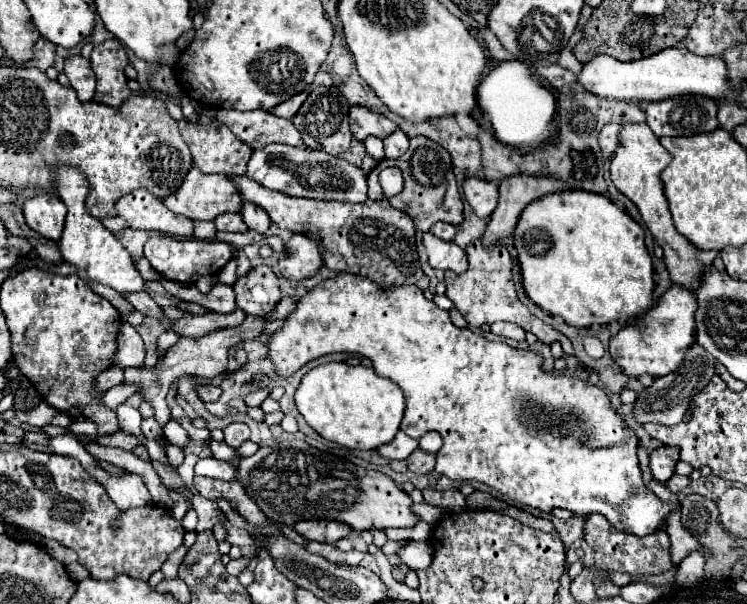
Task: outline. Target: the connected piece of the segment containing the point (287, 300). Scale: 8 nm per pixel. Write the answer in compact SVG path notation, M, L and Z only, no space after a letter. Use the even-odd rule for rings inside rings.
M282 297L280 301L278 301L278 305L274 307L274 311L270 313L270 315L266 315L266 317L262 317L264 321L280 321L280 319L284 319L286 315L290 315L292 311L296 309L296 299L294 297Z

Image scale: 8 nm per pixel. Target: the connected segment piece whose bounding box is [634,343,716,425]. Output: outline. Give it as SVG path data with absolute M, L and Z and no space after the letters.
M694 343L686 351L682 365L674 373L656 379L648 389L644 389L638 395L638 399L634 403L634 419L638 423L654 421L654 423L662 423L662 425L678 425L684 419L694 395L708 385L710 377L714 375L714 369L716 369L716 359L708 351L704 351L698 343Z

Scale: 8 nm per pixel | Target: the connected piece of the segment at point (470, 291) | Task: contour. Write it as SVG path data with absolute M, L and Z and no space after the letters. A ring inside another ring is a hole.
M476 239L466 247L466 253L468 253L468 261L470 261L468 271L462 275L458 275L454 271L446 271L444 283L446 283L446 297L454 303L454 307L464 315L464 319L472 327L480 327L484 323L492 325L494 321L510 321L510 323L520 325L526 331L532 331L546 345L550 345L554 341L562 341L564 351L568 355L572 355L570 341L564 335L560 335L554 327L550 327L550 325L542 323L538 317L534 317L528 311L528 307L518 299L518 293L516 293L516 287L512 281L512 257L504 245L484 249L480 239Z

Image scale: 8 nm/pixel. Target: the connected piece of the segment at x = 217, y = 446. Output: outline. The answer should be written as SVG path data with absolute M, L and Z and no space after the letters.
M208 439L208 441L204 443L204 447L212 451L212 457L214 457L214 459L232 461L232 459L238 457L238 451L236 451L236 449L232 449L232 447L226 445L226 443L218 443L218 441L214 441L214 439Z

